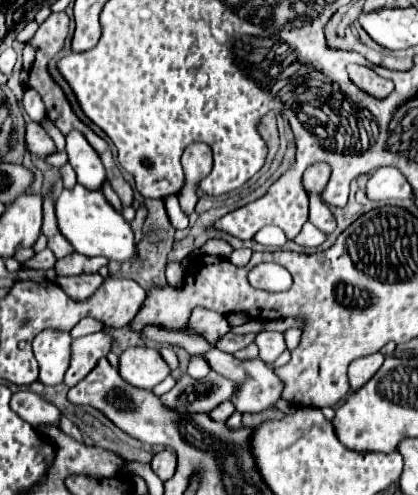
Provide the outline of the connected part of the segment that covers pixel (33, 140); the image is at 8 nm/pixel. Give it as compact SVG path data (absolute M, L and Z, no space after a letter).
M35 121L27 123L27 149L33 153L33 155L39 155L39 157L47 157L51 153L57 153L57 147L53 143L53 139L49 137L49 133Z

